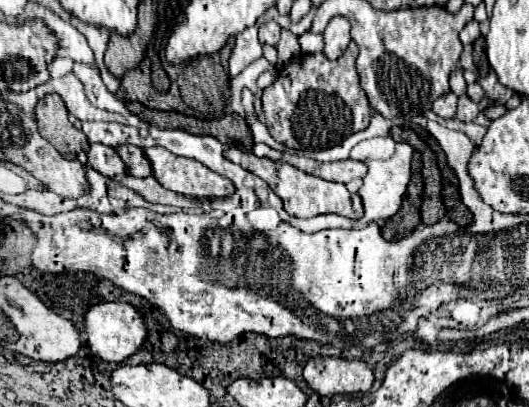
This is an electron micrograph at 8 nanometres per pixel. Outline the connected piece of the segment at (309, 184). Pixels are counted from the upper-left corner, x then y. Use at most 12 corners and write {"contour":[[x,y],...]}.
{"contour":[[227,149],[225,159],[261,177],[293,217],[363,217],[343,183]]}

